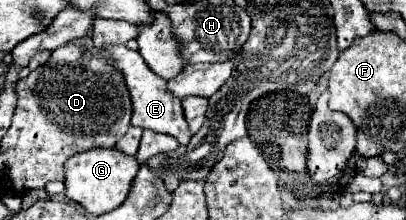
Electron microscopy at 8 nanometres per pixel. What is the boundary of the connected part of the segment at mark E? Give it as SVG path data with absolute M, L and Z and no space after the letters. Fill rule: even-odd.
M110 46L110 48L104 48L104 50L108 54L112 54L114 62L118 64L120 72L126 78L126 84L128 84L128 90L130 90L130 98L132 98L132 104L134 104L132 126L138 126L142 130L154 130L154 132L170 134L182 146L186 146L194 134L190 134L190 128L186 126L186 118L184 118L184 112L182 112L182 106L180 106L180 100L174 98L166 90L166 80L162 80L160 76L156 76L146 66L144 58L136 50L128 50L126 46Z

